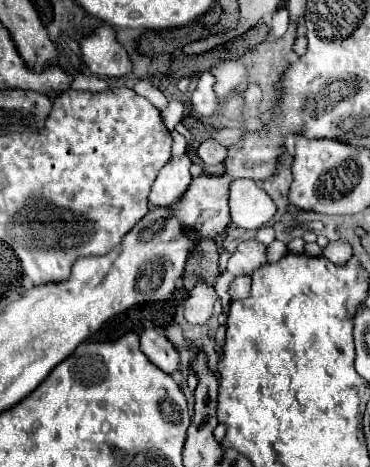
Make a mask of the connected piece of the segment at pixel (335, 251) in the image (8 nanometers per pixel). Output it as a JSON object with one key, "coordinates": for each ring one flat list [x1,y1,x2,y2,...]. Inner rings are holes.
{"coordinates":[[333,241,323,251,323,255,327,259,331,259,331,261,337,261,337,265,343,265,351,257,351,253,353,253,353,249,351,249,351,245,347,241]]}

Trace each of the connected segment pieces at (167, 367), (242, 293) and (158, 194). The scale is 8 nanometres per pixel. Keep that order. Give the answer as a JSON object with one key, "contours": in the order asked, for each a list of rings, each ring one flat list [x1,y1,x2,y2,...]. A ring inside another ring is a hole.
{"contours":[[[155,329,143,331,141,337,141,351,147,355,147,359,157,365,159,369,163,369,165,373,173,373,179,367,179,353,175,351,175,347,169,343,169,339,161,333,157,333]],[[243,275,243,277,237,277,231,287,229,287,229,295,233,299,243,299,249,295,249,289,251,289,251,277,249,275]],[[189,155,171,157,171,161,159,171,151,187,149,203,155,207,169,207,175,201,179,201,185,195,185,189,189,189,193,181,189,167,191,167]]]}

